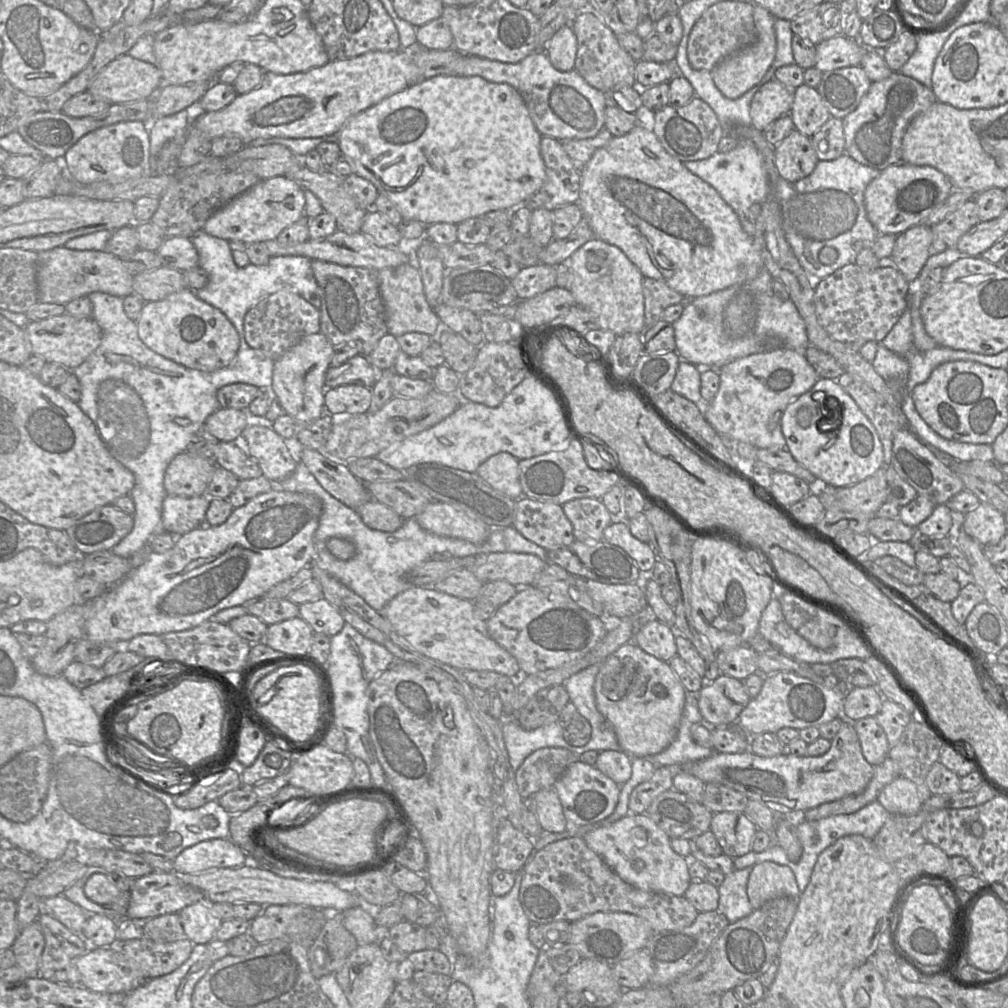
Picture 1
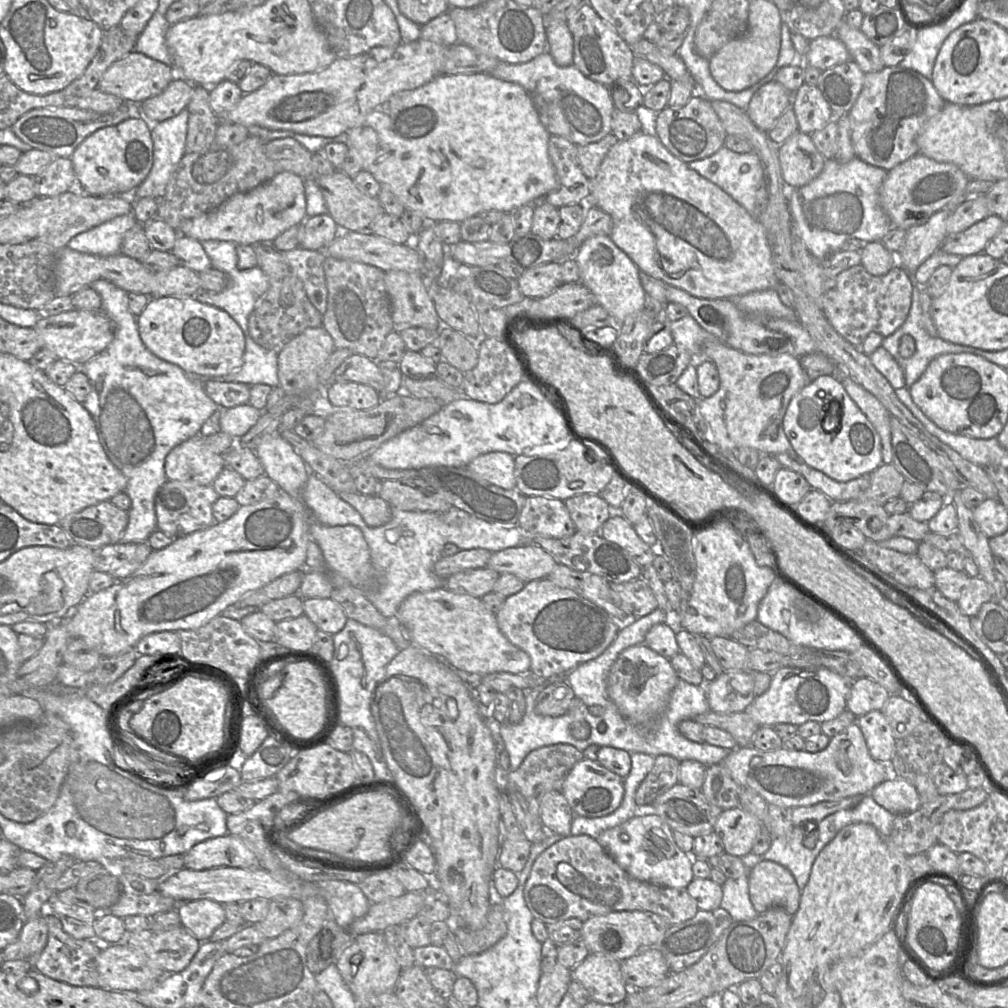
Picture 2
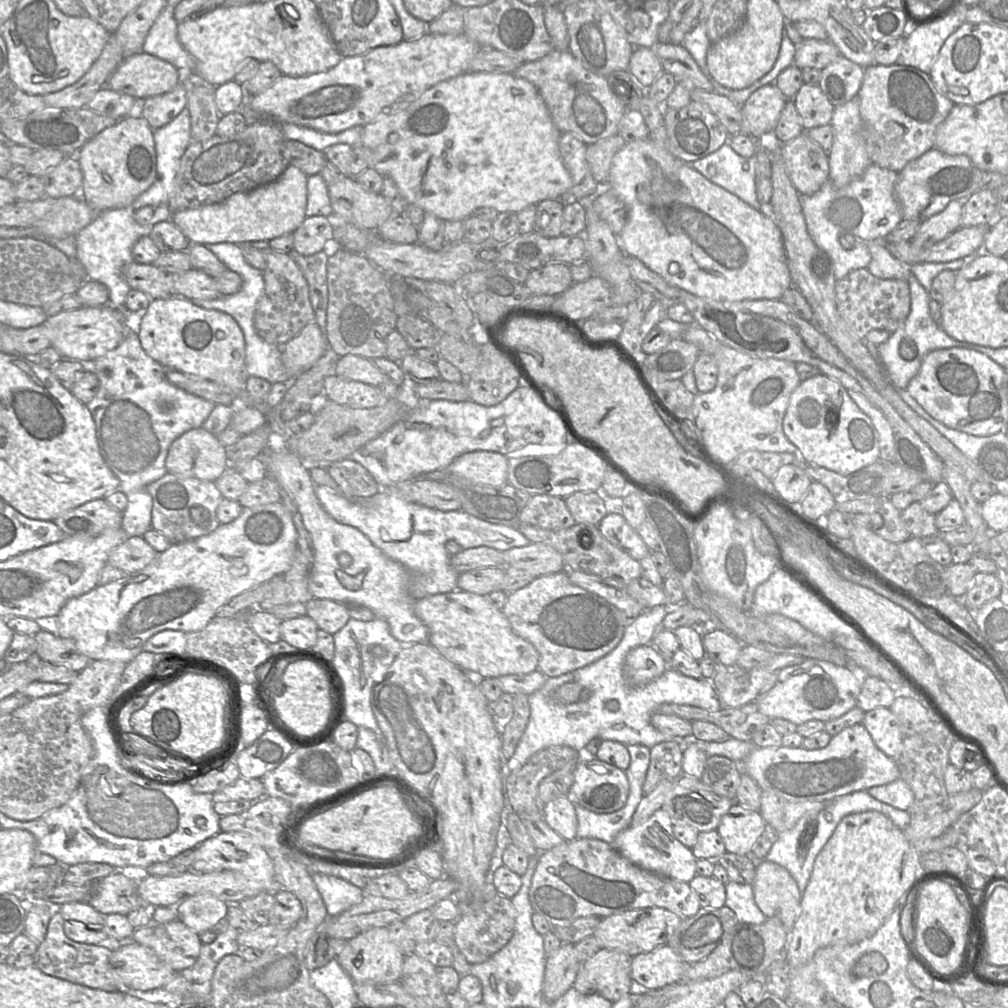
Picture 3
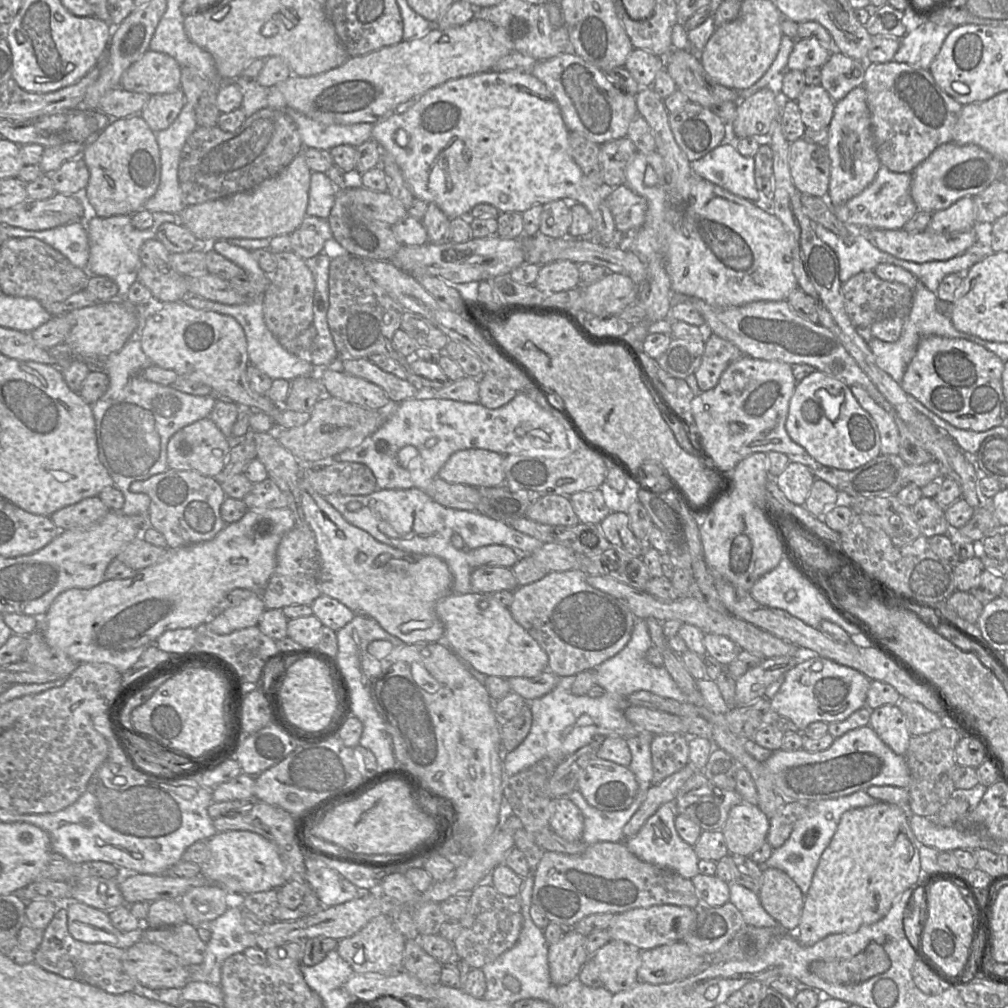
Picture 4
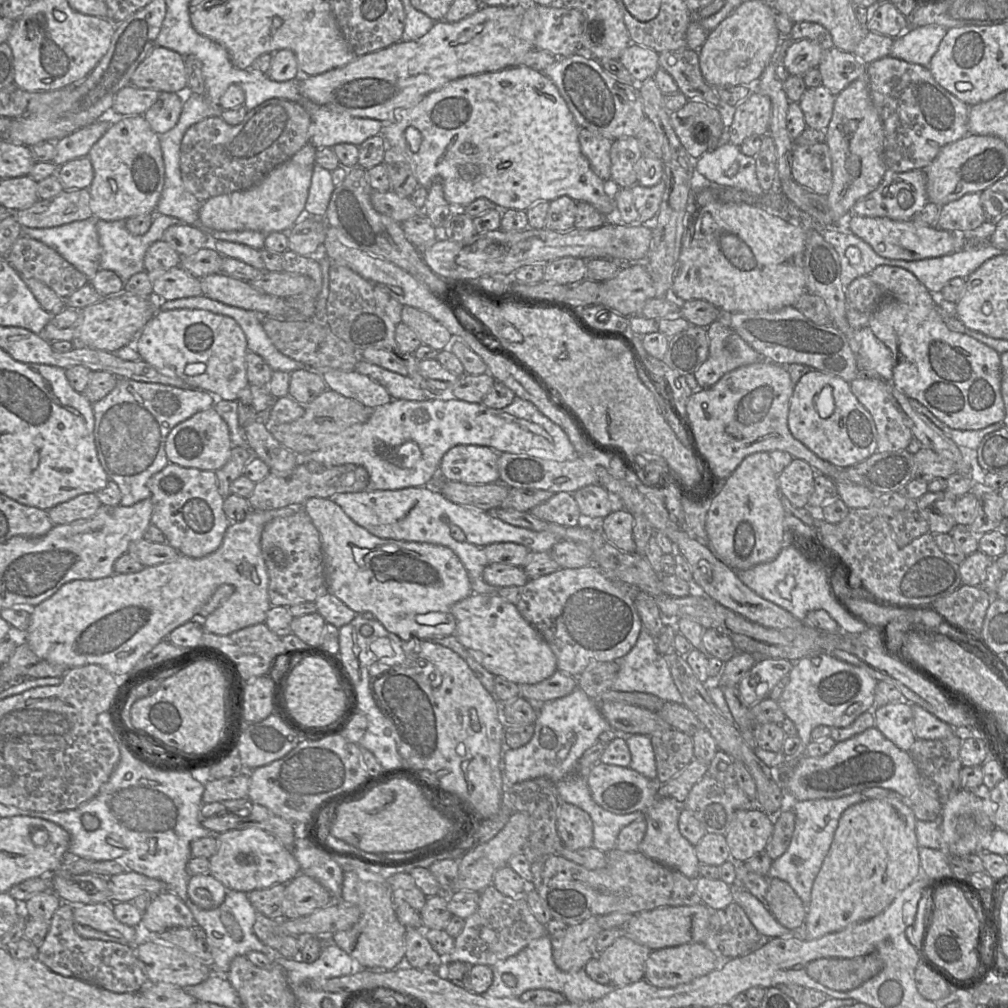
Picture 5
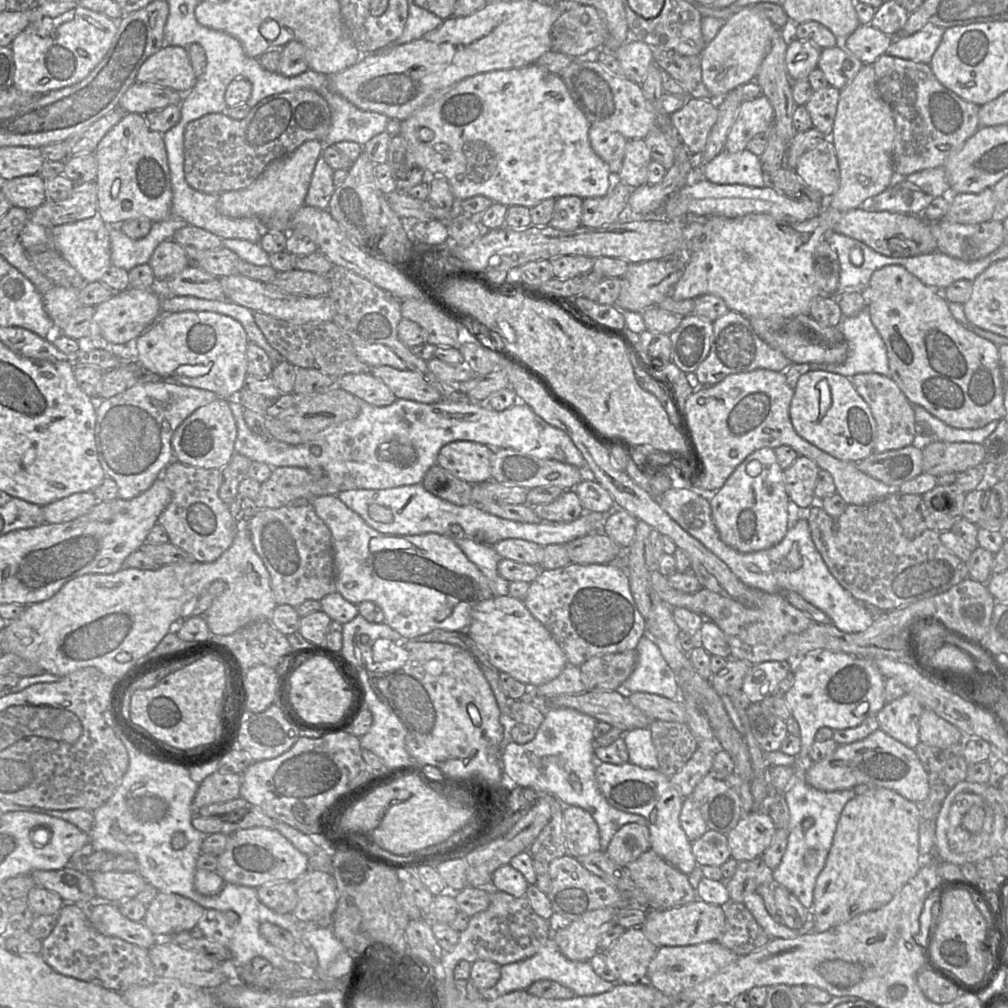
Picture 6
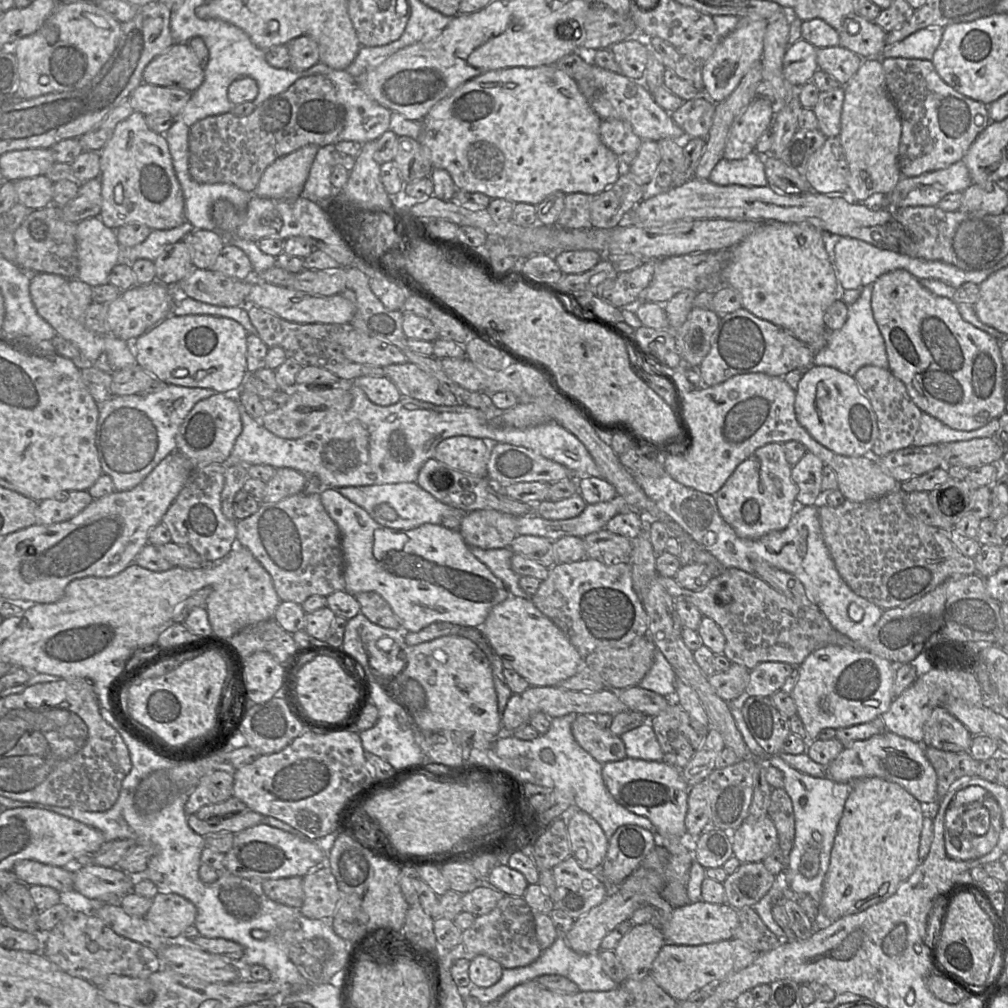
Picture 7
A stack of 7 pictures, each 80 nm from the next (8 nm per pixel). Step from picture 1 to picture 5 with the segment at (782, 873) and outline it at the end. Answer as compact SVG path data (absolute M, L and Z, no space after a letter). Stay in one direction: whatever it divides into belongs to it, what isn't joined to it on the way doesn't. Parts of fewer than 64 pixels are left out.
M769 878L766 902L769 911L784 927L796 930L805 924L807 906L789 883Z

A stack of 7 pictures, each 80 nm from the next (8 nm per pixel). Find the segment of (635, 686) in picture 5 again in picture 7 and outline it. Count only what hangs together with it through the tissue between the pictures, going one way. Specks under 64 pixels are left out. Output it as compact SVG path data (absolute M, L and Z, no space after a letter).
M656 647L653 664L638 686L674 699L676 674L666 657Z

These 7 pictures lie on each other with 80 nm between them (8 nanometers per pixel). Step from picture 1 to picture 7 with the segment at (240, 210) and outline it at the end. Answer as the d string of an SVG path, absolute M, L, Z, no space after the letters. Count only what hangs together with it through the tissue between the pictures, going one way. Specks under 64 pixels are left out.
M309 144L276 159L264 171L253 195L284 201L301 197L319 148Z

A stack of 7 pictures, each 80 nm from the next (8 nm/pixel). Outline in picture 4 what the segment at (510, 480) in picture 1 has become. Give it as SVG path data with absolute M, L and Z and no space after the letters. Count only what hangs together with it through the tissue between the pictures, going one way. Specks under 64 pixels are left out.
M478 448L459 450L450 456L437 477L473 487L499 486L505 483L504 456Z

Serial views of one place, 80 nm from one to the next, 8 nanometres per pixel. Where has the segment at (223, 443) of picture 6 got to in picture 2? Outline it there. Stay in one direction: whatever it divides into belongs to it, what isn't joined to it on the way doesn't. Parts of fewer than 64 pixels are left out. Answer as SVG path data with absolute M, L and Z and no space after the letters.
M200 434L175 446L165 459L165 474L167 480L189 481L208 486L225 468L221 454L214 453L205 445L204 437Z

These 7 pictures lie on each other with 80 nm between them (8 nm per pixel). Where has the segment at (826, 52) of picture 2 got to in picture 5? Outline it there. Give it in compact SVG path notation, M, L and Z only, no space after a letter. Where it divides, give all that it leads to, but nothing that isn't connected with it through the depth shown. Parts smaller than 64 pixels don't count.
M808 39L793 40L783 58L783 74L803 76L818 67L825 51Z

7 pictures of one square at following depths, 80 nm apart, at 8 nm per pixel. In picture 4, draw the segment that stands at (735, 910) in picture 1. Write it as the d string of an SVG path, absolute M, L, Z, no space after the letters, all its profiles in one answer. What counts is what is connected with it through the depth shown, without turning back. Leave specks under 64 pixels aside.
M732 882L729 884L730 901L741 912L746 924L755 927L776 927L777 921L763 908L758 894Z

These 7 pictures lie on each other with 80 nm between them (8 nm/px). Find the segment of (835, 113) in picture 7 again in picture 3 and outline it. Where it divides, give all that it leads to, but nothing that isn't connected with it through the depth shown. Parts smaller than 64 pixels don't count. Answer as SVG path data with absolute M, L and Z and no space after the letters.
M803 84L792 99L804 131L828 125L832 120L834 106L819 85Z

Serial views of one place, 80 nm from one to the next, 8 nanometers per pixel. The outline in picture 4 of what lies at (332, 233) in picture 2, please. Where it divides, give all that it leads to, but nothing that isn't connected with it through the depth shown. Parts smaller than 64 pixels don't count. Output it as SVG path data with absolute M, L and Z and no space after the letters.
M306 215L301 225L289 236L292 251L305 260L320 254L333 233L327 219Z

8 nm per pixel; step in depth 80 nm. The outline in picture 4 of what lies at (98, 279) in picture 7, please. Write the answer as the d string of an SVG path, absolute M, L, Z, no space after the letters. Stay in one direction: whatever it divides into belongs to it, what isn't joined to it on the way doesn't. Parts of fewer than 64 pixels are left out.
M77 221L40 231L22 228L20 230L34 233L34 238L62 253L76 267L86 269L89 260L89 240L85 221Z

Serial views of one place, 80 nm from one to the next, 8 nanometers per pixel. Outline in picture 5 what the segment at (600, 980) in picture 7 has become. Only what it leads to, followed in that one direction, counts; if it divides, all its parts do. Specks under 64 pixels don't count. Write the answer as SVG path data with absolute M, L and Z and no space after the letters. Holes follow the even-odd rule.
M549 935L533 940L520 952L498 961L491 968L493 981L485 995L494 998L518 998L527 990L548 989L561 993L569 1003L579 1004L601 999L615 988L612 984L603 985L593 981L583 968L576 972L561 971L553 961ZM506 973L516 978L516 985L512 988L506 986L502 980L503 974Z

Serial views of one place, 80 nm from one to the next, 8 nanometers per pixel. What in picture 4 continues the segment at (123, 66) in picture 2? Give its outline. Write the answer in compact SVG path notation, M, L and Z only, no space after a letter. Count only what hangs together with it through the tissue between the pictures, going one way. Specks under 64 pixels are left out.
M147 50L123 73L120 87L151 96L173 93L181 88L181 69L171 56Z

